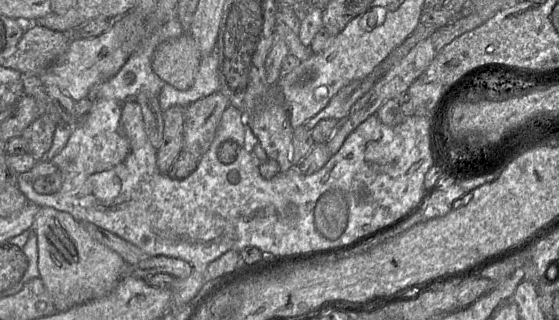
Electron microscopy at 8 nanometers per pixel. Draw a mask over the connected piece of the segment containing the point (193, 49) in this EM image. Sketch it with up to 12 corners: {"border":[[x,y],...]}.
{"border":[[190,33],[158,44],[154,73],[177,90],[202,56]]}

